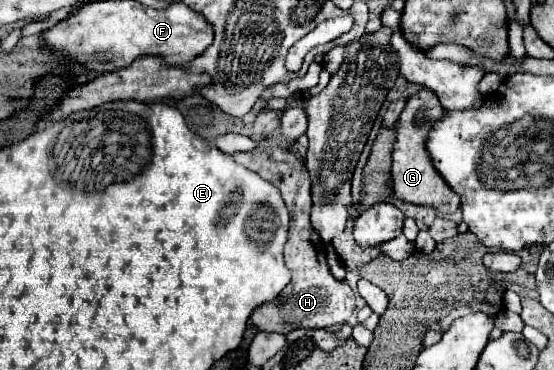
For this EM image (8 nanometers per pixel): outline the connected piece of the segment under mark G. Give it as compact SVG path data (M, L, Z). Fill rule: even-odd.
M420 89L416 95L412 95L406 101L406 107L398 119L396 127L396 143L394 143L394 153L392 153L392 189L394 197L412 205L428 205L436 211L442 213L454 213L460 207L458 195L444 183L444 179L438 175L438 171L432 167L432 161L426 153L424 139L426 139L426 129L432 127L442 115L444 107L440 105L438 97L432 91Z

